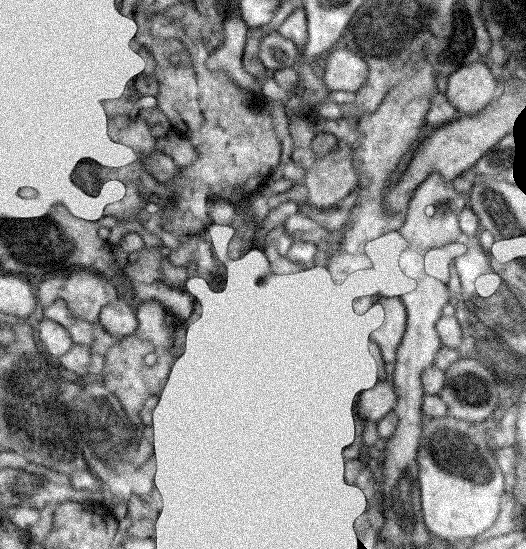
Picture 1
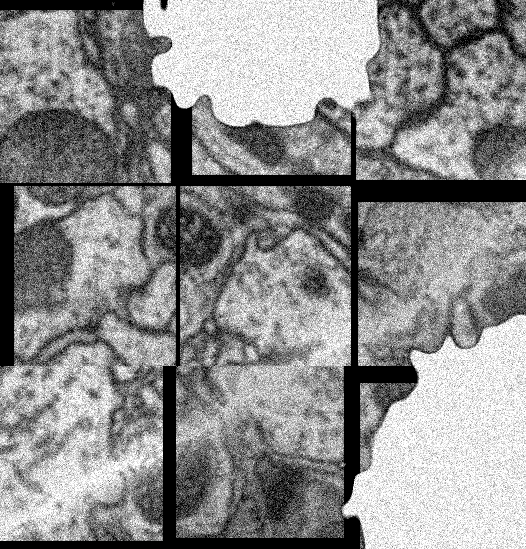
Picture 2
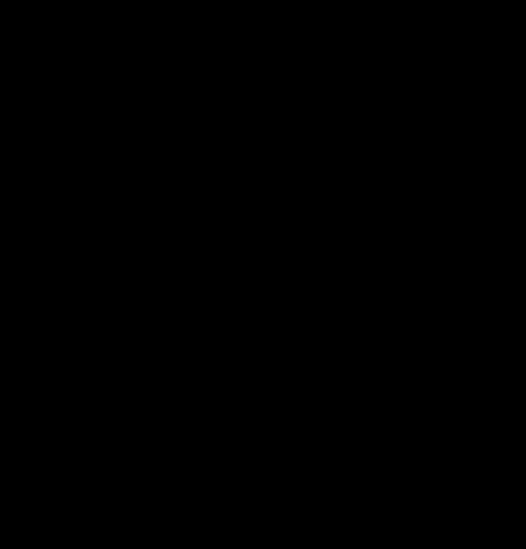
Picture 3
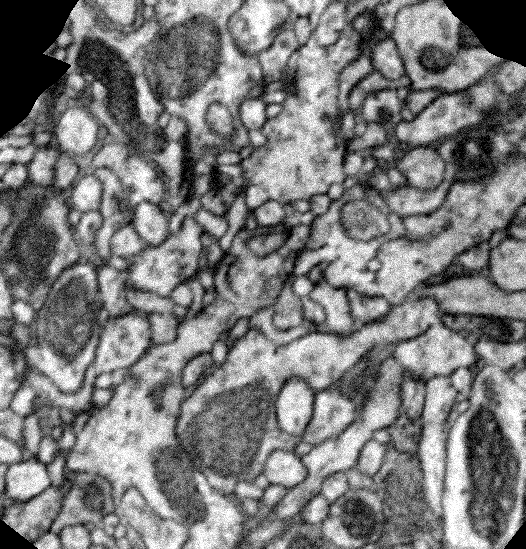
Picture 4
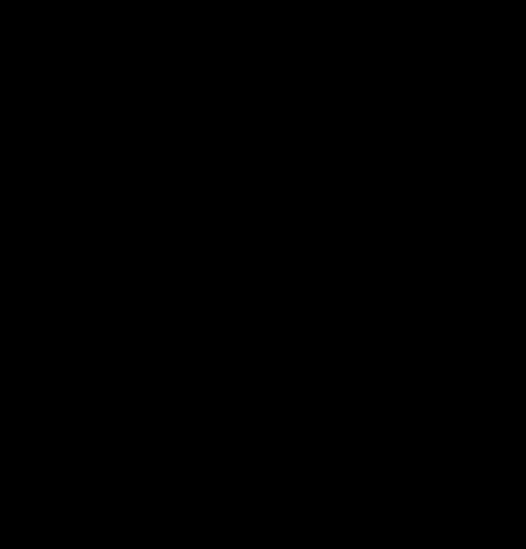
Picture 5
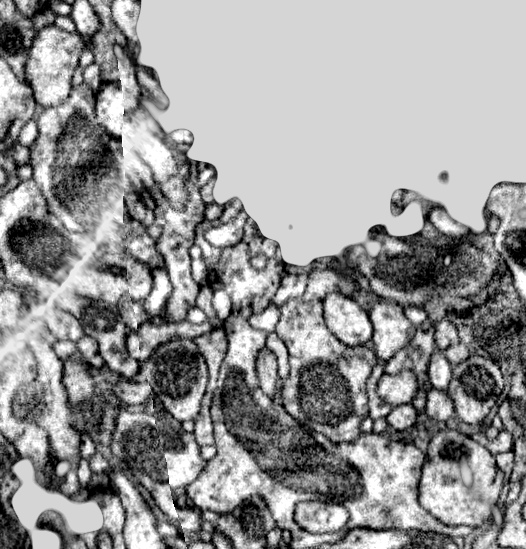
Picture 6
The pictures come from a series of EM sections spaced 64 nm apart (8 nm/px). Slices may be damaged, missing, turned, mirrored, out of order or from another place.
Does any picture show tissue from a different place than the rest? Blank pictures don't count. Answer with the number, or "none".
2

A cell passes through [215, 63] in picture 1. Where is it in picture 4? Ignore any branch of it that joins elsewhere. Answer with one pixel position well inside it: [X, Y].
[353, 74]

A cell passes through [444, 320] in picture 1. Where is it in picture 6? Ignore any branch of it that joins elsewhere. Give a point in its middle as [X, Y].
[446, 334]

